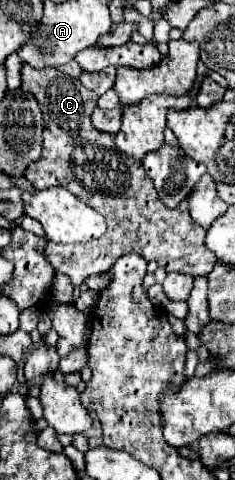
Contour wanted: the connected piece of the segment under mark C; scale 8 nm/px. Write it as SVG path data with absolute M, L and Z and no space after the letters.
M23 65L21 75L21 89L35 95L45 121L41 157L27 167L23 177L35 189L55 185L65 187L85 205L97 209L107 221L107 231L101 235L101 239L81 245L47 243L45 255L51 265L59 273L69 275L75 287L79 287L91 275L107 273L113 263L127 253L137 253L147 263L157 261L167 271L187 273L193 277L211 273L215 255L205 247L207 231L191 223L187 199L177 209L165 209L157 197L153 181L141 169L141 163L129 161L127 155L113 149L115 135L93 129L91 111L95 109L99 97L59 69L37 71L29 65Z

